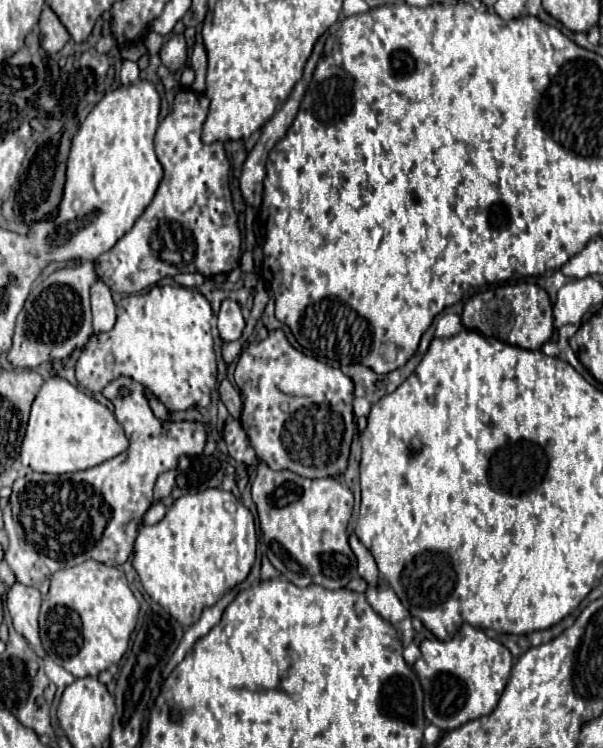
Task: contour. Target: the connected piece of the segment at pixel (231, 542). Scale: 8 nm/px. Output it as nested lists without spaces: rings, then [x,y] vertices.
[[[205,489],[195,495],[181,495],[167,515],[155,525],[143,525],[135,539],[133,567],[139,573],[143,589],[181,625],[189,627],[199,621],[205,607],[213,607],[229,589],[245,581],[255,561],[255,523],[251,511],[229,491]]]

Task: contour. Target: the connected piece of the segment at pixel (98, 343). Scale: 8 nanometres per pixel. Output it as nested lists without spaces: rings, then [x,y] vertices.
[[[157,285],[145,293],[127,295],[117,303],[115,327],[107,333],[91,335],[89,343],[83,347],[75,363],[75,379],[87,391],[101,391],[115,377],[127,375],[145,385],[145,389],[149,389],[167,407],[167,411],[205,407],[209,405],[211,389],[217,385],[217,359],[209,323],[211,317],[211,305],[197,289],[187,289],[181,285]]]

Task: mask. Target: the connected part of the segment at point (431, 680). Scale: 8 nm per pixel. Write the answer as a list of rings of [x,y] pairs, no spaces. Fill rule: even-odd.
[[[465,623],[451,641],[425,639],[421,643],[421,657],[413,665],[425,691],[425,717],[443,731],[489,715],[507,685],[513,657],[505,645]]]

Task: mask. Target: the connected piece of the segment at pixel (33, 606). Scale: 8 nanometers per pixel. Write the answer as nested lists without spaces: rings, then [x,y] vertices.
[[[15,581],[7,591],[7,609],[13,619],[13,627],[37,647],[37,655],[43,655],[41,641],[39,641],[39,617],[42,596],[35,587],[27,587],[19,581]]]

